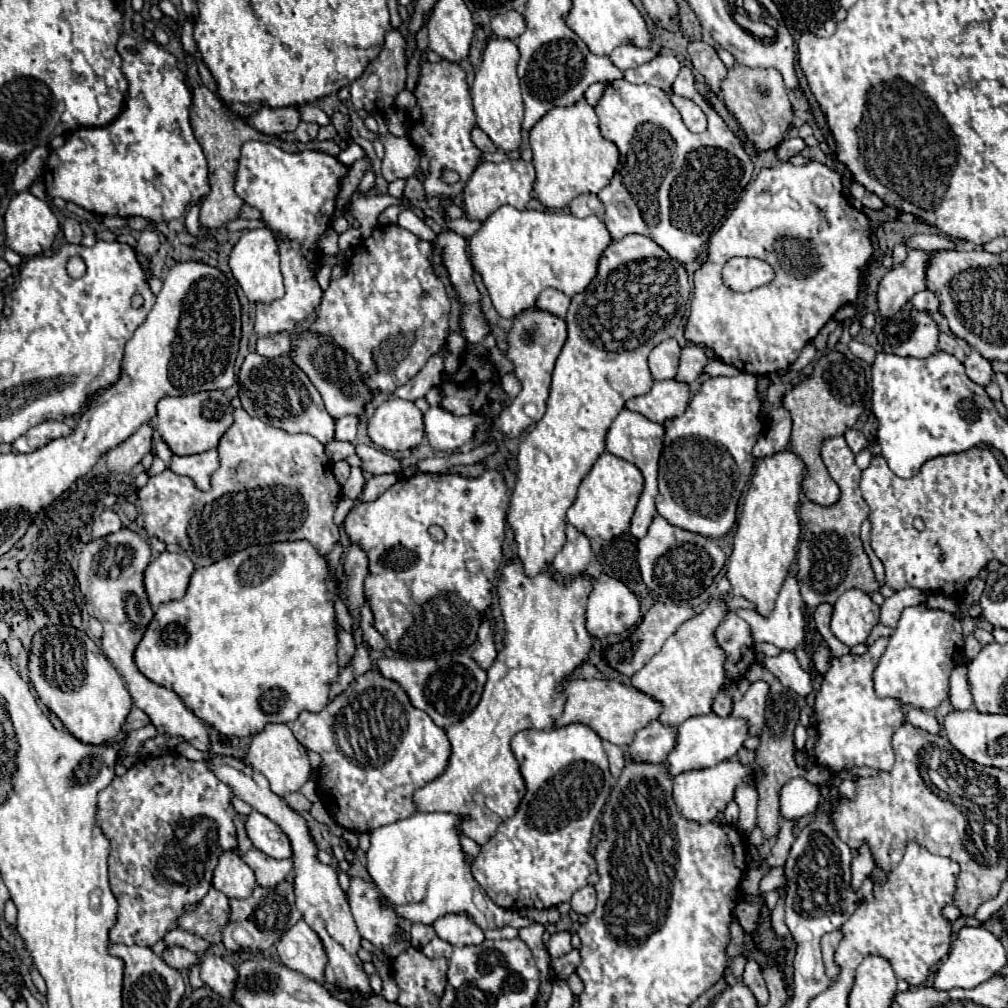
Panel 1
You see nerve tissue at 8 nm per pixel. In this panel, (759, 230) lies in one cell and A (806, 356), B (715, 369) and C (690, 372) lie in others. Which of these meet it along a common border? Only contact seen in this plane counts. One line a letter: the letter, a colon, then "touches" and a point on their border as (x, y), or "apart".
A: touches (798, 354)
B: touches (727, 363)
C: touches (700, 345)

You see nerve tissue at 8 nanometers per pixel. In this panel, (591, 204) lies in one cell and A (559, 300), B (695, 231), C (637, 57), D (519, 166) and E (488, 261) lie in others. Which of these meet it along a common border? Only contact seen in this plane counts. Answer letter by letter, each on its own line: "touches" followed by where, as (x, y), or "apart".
A: apart
B: touches (602, 203)
C: apart
D: apart
E: touches (584, 216)

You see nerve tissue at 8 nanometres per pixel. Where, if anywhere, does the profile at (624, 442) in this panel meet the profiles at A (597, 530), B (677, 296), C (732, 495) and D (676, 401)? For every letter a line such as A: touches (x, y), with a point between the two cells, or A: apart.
A: touches (641, 474)
B: touches (610, 426)
C: touches (658, 468)
D: touches (643, 415)

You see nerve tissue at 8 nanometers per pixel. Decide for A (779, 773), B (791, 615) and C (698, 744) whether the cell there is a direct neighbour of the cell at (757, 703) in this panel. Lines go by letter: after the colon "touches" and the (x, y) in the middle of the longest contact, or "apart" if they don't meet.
A: touches (766, 701)
B: apart
C: touches (743, 718)

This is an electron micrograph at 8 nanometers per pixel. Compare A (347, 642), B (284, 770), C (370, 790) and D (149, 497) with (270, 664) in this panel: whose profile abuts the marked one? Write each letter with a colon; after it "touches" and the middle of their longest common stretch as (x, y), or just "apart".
A: touches (336, 649)
B: touches (268, 724)
C: touches (310, 712)
D: touches (266, 543)

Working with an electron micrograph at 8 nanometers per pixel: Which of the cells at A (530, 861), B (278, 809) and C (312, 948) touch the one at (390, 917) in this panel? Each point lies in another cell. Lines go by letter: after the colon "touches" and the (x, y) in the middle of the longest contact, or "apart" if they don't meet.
A: apart
B: touches (353, 918)
C: apart

